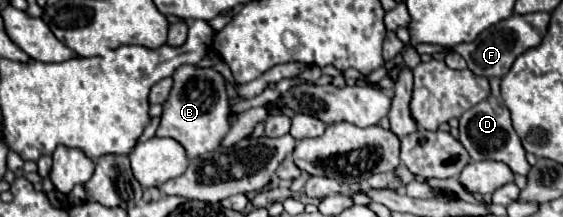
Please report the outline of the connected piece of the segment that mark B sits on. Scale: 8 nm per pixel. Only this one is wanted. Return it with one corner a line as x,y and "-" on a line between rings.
195,66
177,68
173,80
175,84
167,102
163,104
163,116
155,136
177,140
185,148
185,154
191,160
195,156
215,150
229,132
229,122
227,122
229,98
225,94
225,80
213,68
197,70

